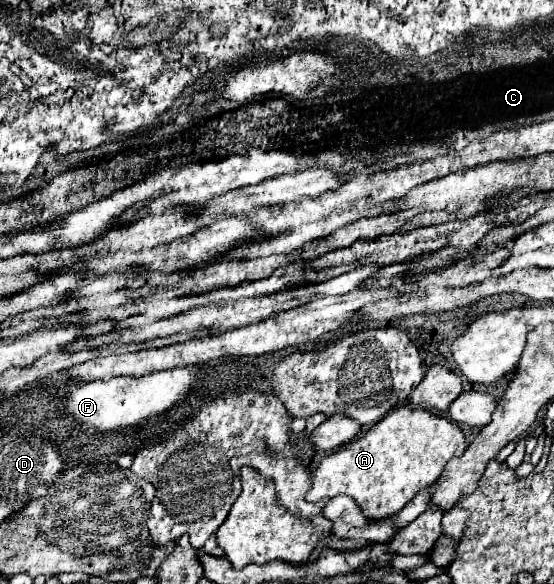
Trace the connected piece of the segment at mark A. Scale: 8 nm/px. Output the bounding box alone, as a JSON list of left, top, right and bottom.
[306,408,466,518]

